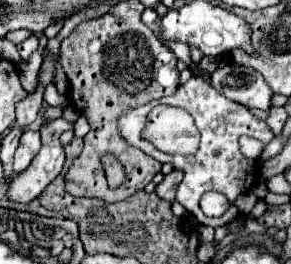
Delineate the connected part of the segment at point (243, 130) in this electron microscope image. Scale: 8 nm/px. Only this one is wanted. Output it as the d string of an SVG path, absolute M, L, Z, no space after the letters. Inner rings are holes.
M193 75L187 83L179 85L177 91L175 91L173 95L169 95L169 97L161 97L161 99L155 99L155 101L149 101L149 103L145 103L145 105L141 105L141 107L135 107L135 109L125 111L125 113L119 117L117 125L119 125L121 137L123 137L129 145L141 149L143 153L151 155L151 157L157 159L157 161L169 161L175 169L185 171L185 179L181 181L181 185L179 185L179 189L177 189L177 201L179 201L201 225L209 225L209 227L219 227L219 225L231 223L231 221L239 215L237 207L233 205L235 199L237 199L241 193L247 193L247 191L253 187L253 183L257 183L257 179L259 179L259 165L257 165L253 159L247 159L245 155L241 155L241 151L239 151L239 137L249 135L249 137L255 137L255 139L259 139L259 141L263 141L263 143L269 143L269 141L273 139L273 133L271 133L271 129L267 127L267 123L257 121L247 107L237 105L237 103L225 99L215 87L211 87L209 79L203 77L203 75ZM157 105L181 107L181 109L185 109L191 117L195 117L195 125L197 125L197 129L199 129L199 133L201 133L201 145L199 145L199 151L197 151L197 153L193 153L193 155L169 155L169 153L161 153L161 151L157 151L157 149L153 147L153 143L149 143L149 141L145 141L145 139L141 137L141 131L143 131L145 121L147 121L145 117L147 117L149 111L151 111L153 107L157 107ZM207 191L219 191L219 193L227 195L227 199L231 201L231 209L229 209L223 217L211 219L211 217L205 217L203 211L199 209L199 199L201 199L201 195L207 193Z

